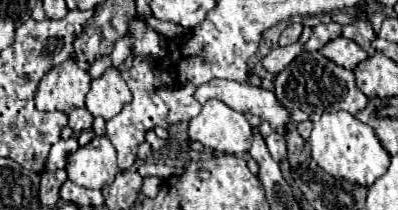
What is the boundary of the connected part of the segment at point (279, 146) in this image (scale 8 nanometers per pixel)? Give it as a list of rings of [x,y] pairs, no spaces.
[[[273,132],[273,134],[269,134],[269,136],[265,138],[265,142],[267,142],[267,148],[269,148],[271,156],[273,156],[277,162],[281,162],[281,160],[287,158],[287,148],[285,148],[285,136],[283,136],[283,134]]]

